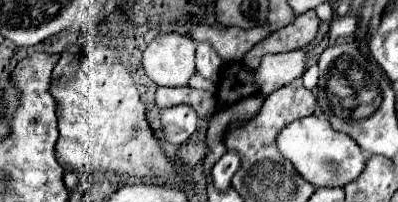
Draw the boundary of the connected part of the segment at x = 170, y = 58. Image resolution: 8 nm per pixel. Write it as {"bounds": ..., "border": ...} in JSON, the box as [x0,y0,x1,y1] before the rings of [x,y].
{"bounds":[143,33,195,87],"border":[[[179,33],[155,37],[143,53],[143,69],[159,87],[187,85],[195,73],[195,41]]]}

